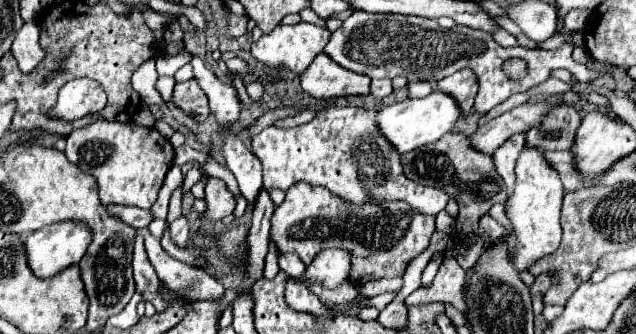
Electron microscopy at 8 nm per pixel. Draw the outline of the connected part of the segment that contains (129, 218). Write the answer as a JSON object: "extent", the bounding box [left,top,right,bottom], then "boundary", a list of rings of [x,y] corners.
{"extent":[106,205,152,229],"boundary":[[[108,205],[106,207],[110,215],[114,215],[116,219],[124,221],[126,225],[130,225],[132,229],[138,229],[138,227],[146,227],[150,225],[152,221],[152,215],[150,211],[146,209],[140,209],[140,207],[126,207],[126,205]]]}

